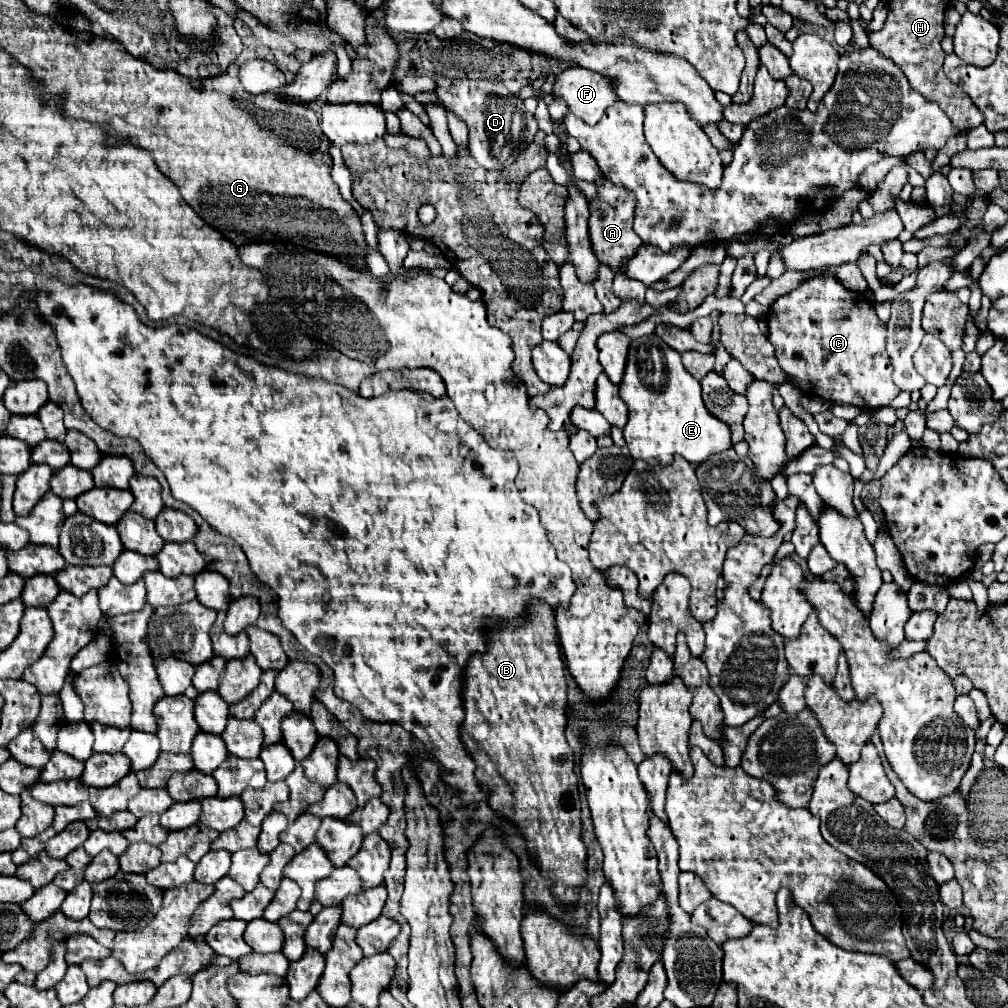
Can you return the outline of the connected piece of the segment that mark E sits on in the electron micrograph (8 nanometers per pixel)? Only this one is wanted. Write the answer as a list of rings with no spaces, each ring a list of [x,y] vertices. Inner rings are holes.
[[[655,333],[631,341],[619,395],[629,409],[623,437],[633,459],[643,459],[649,465],[667,465],[677,453],[689,463],[701,463],[709,455],[731,447],[729,427],[705,409],[701,385],[683,367],[681,353],[667,347]]]

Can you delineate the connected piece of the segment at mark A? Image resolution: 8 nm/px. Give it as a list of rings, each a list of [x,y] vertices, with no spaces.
[[[601,177],[597,181],[597,197],[589,203],[589,237],[593,251],[601,263],[609,263],[615,271],[621,265],[623,257],[635,255],[635,251],[641,247],[639,235],[633,231],[633,219],[635,219],[635,197],[623,191],[623,187],[613,185],[609,179]]]

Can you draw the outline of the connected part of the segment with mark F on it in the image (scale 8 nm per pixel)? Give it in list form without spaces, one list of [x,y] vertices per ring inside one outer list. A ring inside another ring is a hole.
[[[569,67],[557,75],[553,97],[567,105],[569,113],[595,125],[603,111],[617,101],[611,81],[583,67]]]

